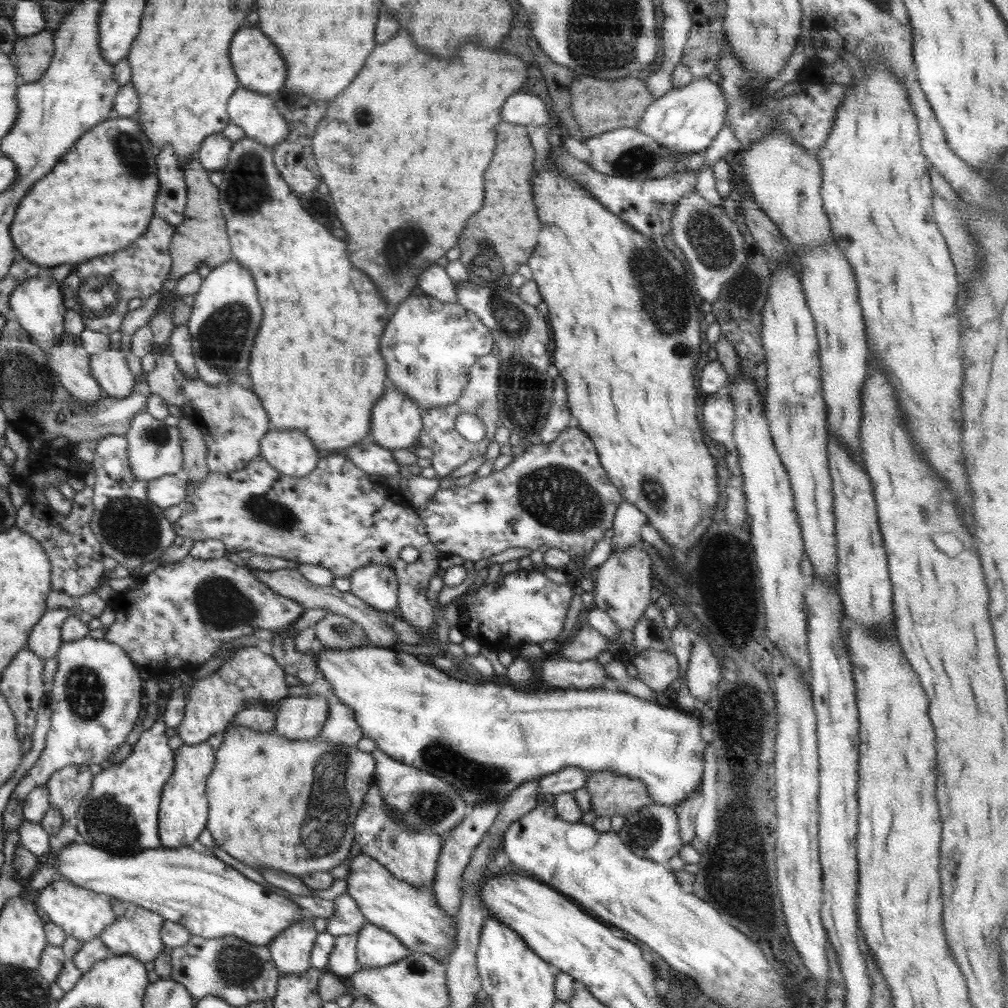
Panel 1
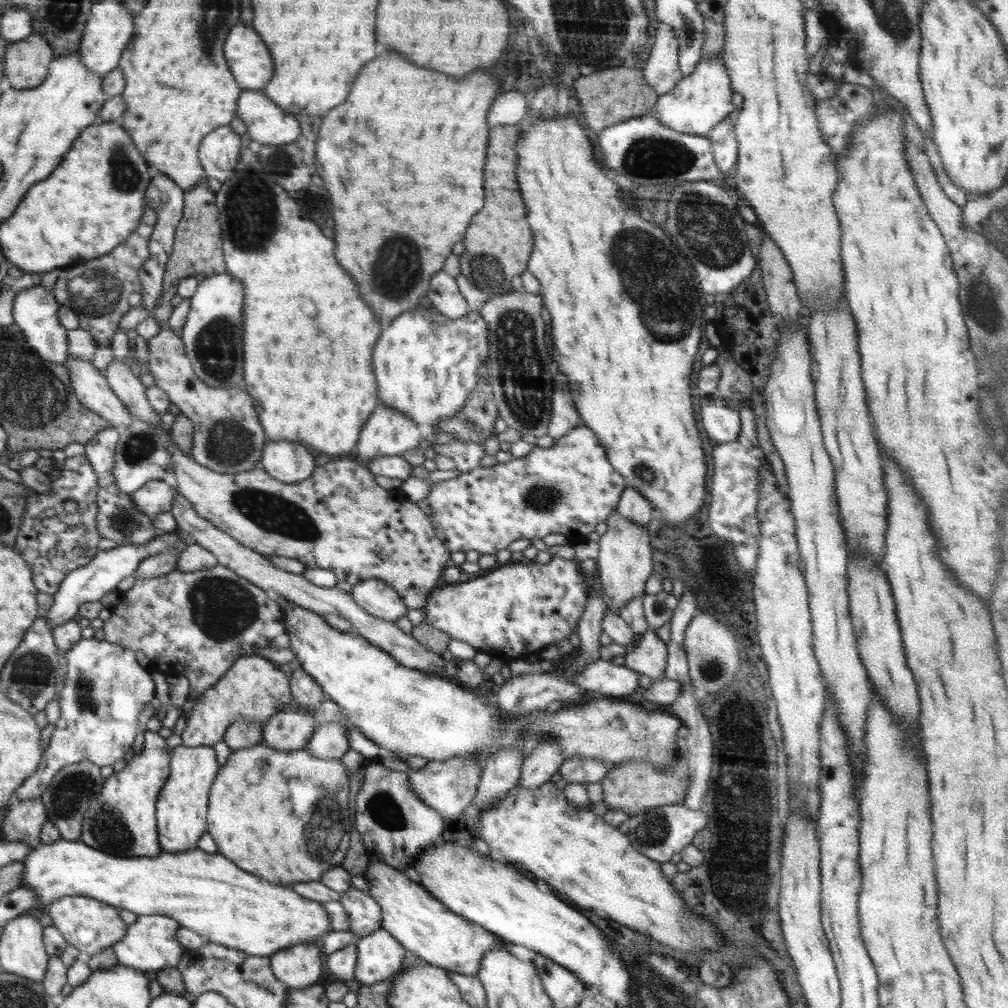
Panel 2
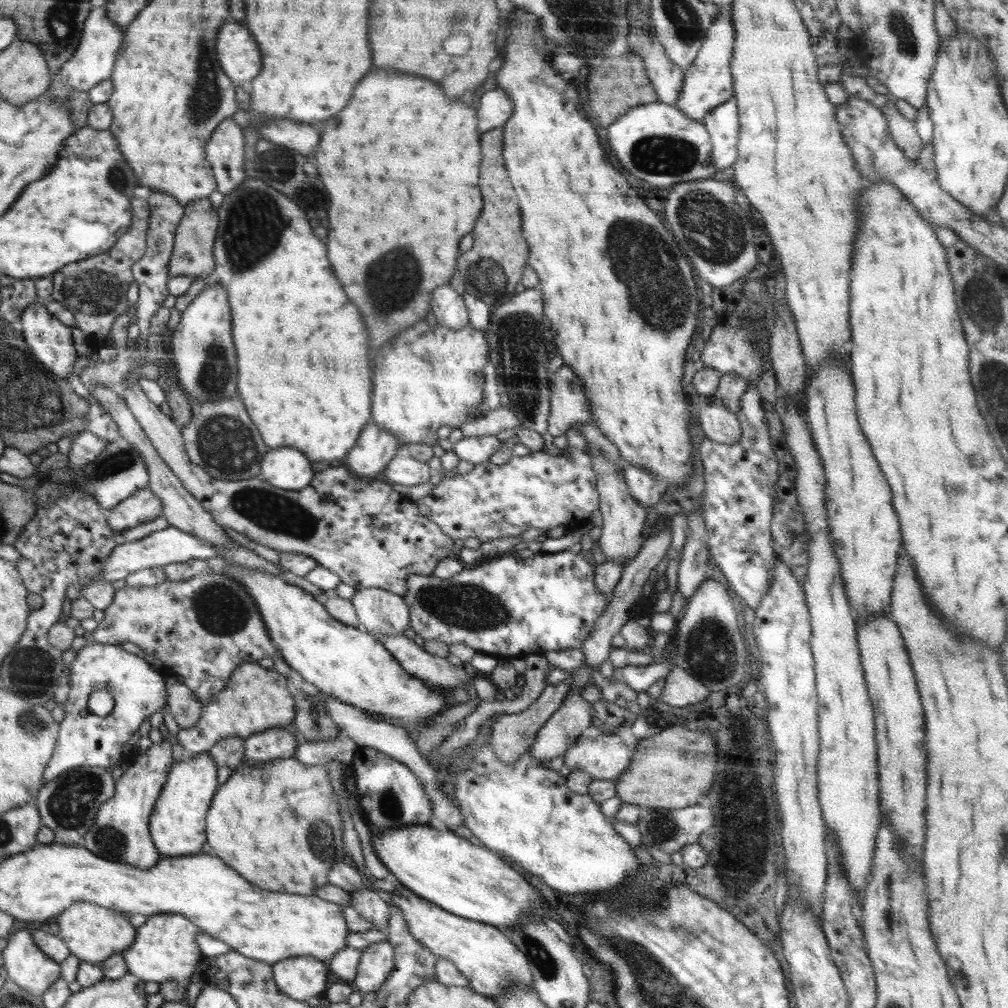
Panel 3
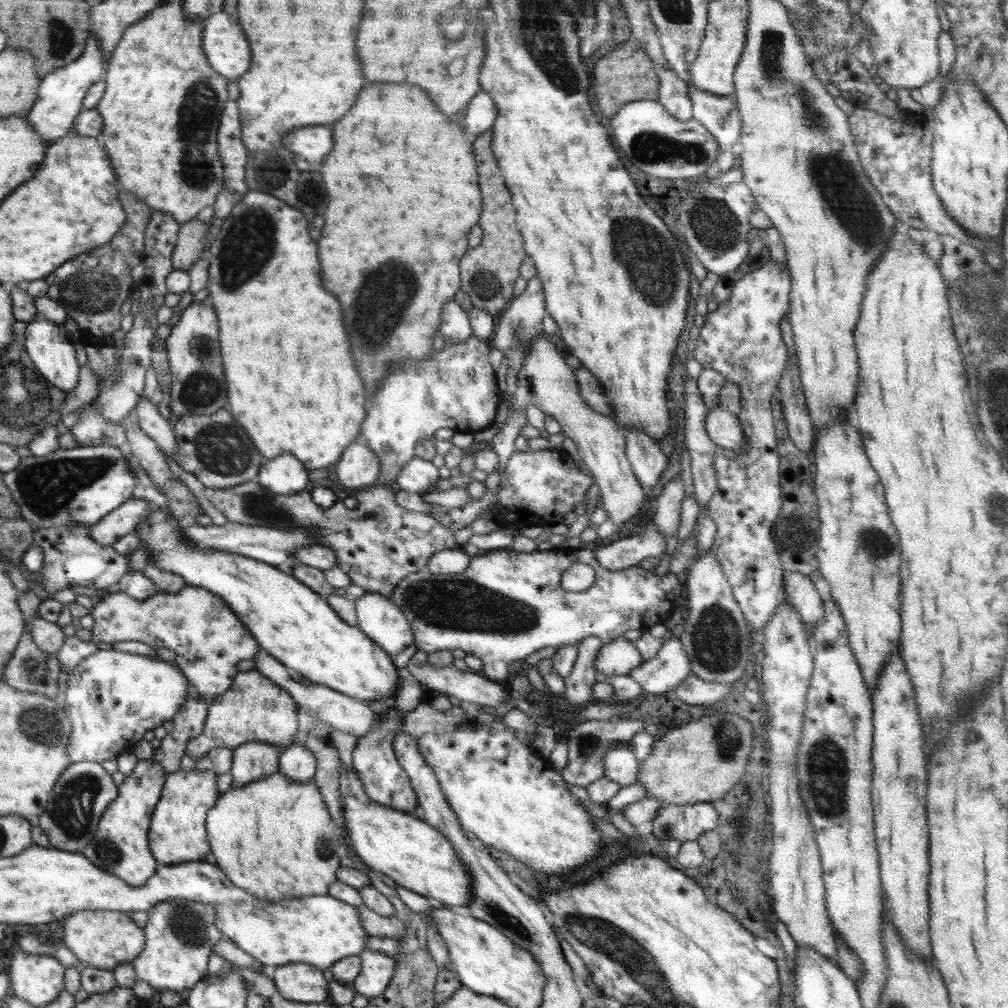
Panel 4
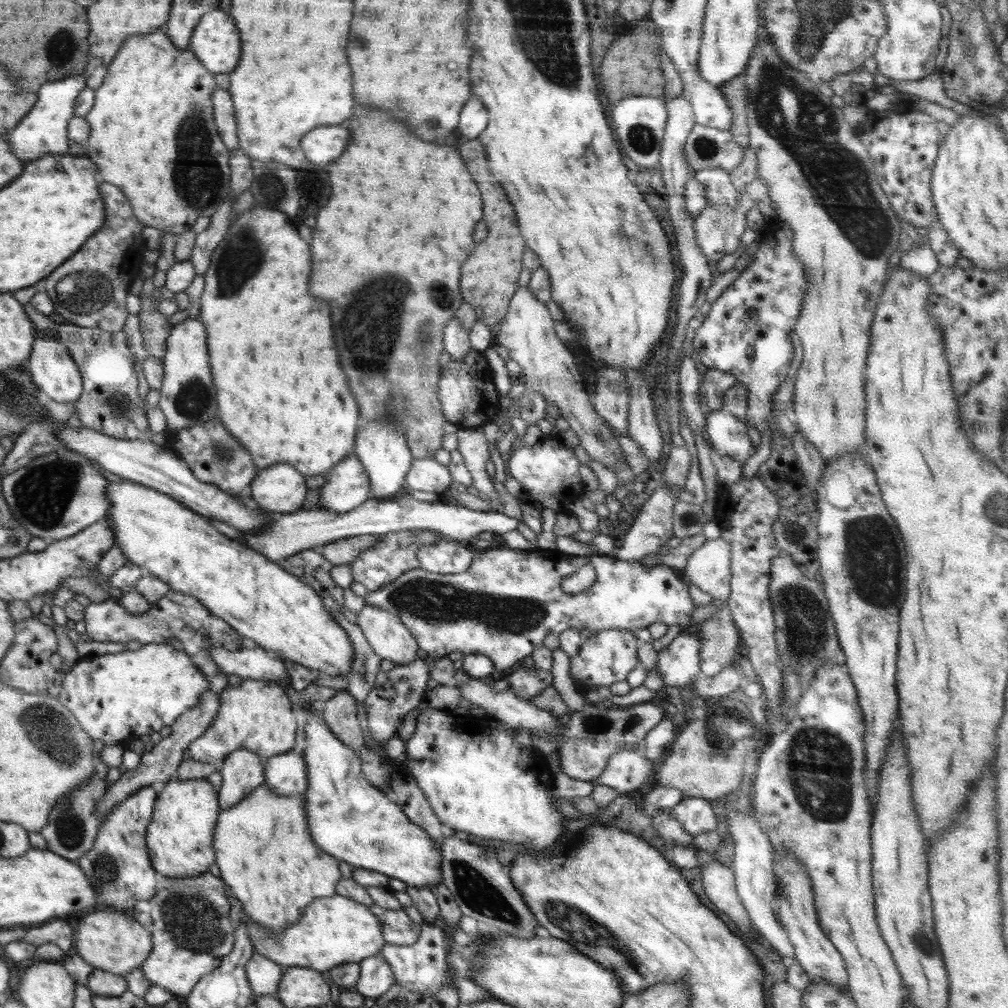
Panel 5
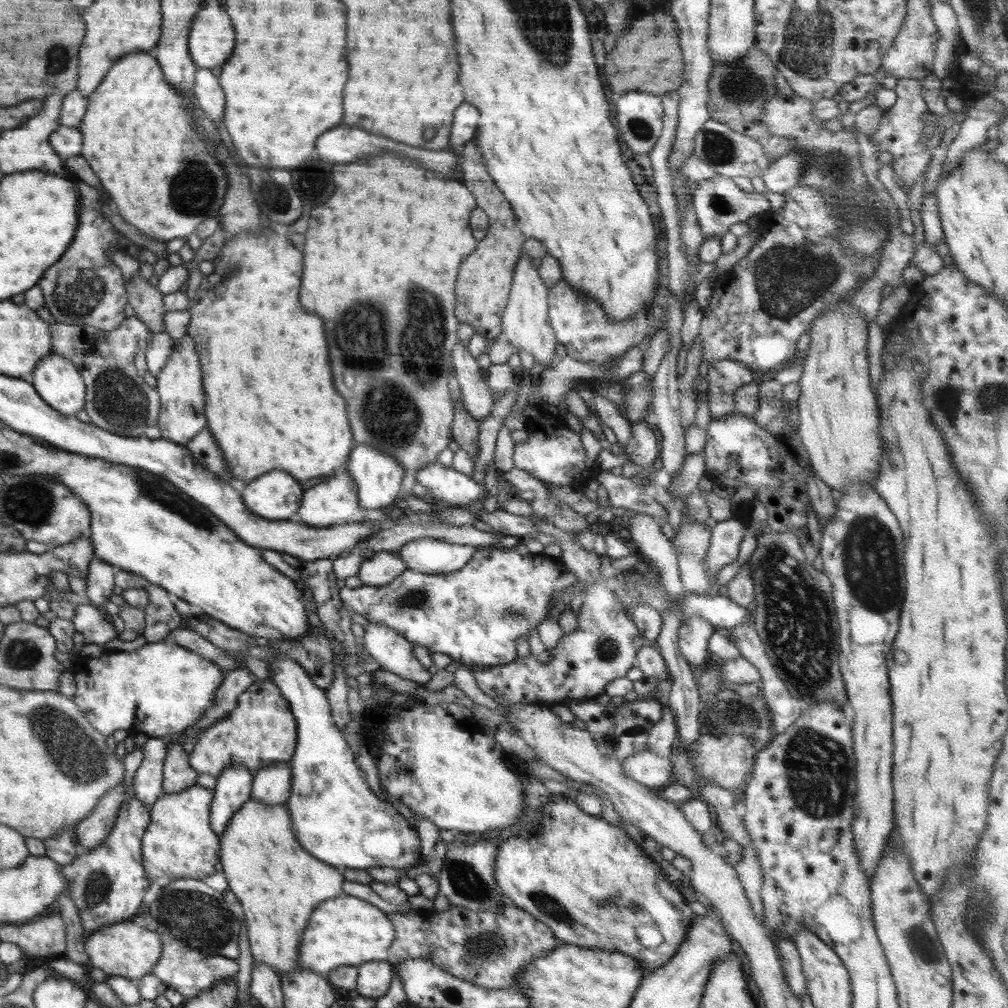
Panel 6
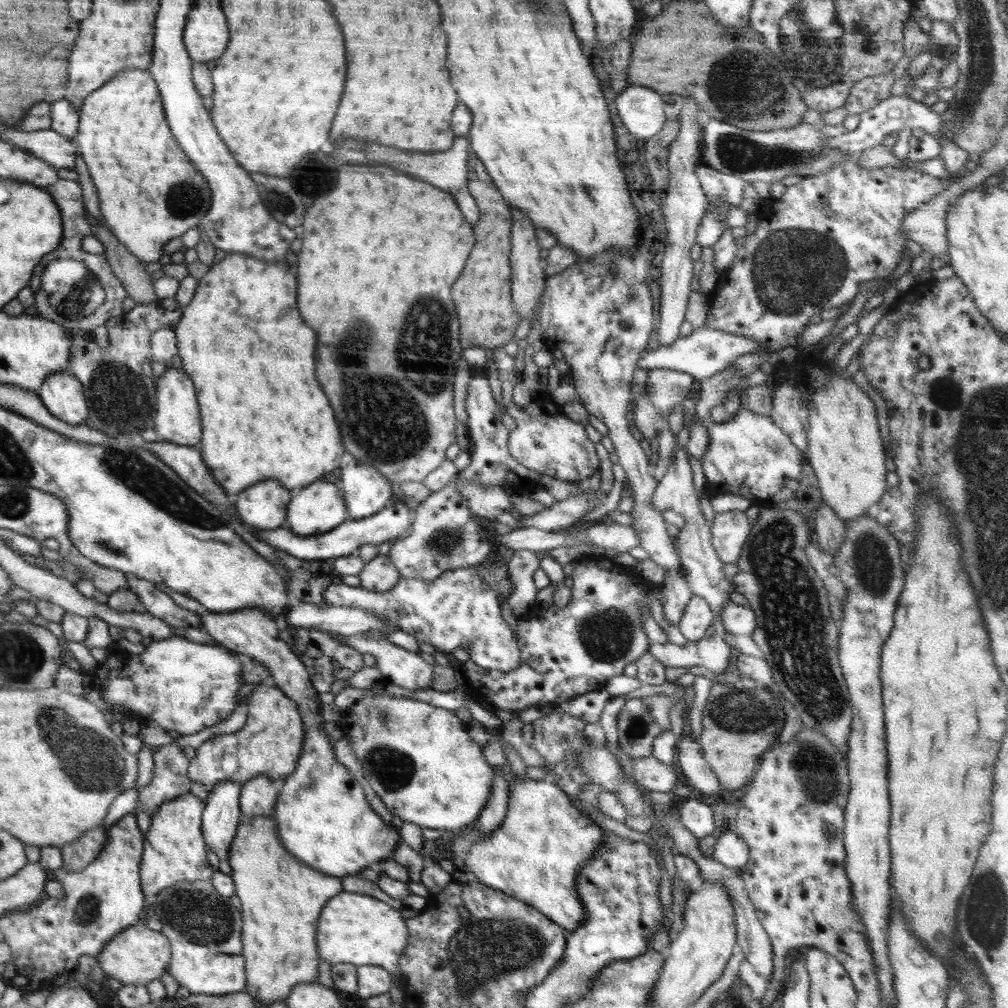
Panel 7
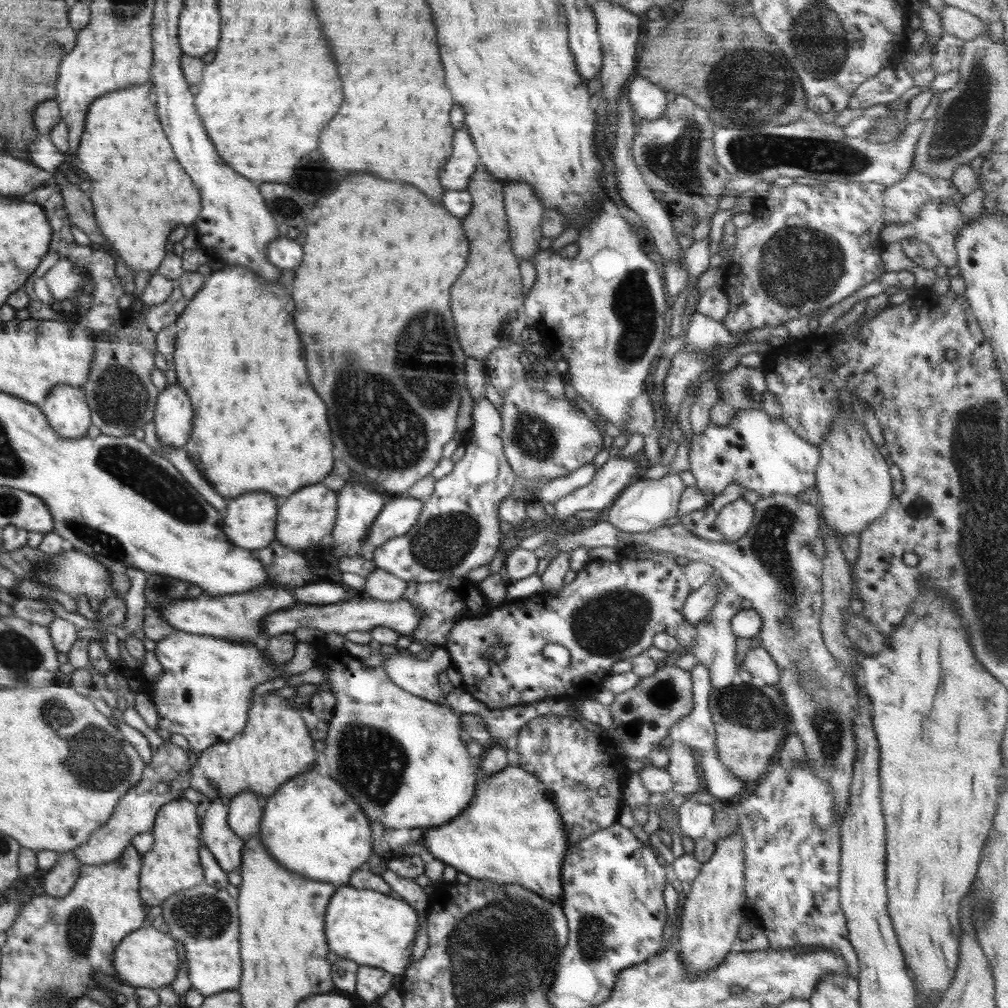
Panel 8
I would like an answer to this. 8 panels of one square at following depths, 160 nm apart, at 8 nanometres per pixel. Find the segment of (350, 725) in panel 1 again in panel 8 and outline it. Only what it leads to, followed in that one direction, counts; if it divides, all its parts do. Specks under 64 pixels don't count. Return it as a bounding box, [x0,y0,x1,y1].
[226,790,266,840]

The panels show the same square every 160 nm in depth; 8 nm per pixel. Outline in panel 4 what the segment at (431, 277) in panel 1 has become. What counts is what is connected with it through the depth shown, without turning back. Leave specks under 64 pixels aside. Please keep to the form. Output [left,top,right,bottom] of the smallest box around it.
[439,299,473,344]

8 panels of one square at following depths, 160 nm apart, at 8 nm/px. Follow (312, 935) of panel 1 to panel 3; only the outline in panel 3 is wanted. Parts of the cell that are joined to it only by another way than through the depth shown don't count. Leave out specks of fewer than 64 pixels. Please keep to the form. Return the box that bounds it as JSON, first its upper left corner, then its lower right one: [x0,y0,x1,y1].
[272,957,328,1001]

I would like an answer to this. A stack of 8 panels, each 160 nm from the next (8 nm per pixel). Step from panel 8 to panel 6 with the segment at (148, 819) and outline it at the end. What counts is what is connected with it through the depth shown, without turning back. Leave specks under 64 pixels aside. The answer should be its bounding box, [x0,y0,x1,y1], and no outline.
[163,743,199,793]

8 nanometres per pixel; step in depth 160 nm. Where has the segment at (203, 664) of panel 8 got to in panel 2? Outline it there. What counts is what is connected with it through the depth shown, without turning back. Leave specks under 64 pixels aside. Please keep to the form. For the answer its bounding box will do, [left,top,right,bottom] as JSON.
[18,637,154,800]

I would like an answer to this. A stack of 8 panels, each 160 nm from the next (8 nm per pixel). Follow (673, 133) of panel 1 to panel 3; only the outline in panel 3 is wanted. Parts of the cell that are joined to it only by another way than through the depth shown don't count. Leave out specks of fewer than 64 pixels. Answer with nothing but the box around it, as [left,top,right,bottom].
[675,6,735,123]

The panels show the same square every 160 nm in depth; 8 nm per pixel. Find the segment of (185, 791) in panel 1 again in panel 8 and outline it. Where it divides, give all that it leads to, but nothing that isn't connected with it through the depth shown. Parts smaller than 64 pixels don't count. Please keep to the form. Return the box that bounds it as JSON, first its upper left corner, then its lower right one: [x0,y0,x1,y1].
[141,798,203,906]

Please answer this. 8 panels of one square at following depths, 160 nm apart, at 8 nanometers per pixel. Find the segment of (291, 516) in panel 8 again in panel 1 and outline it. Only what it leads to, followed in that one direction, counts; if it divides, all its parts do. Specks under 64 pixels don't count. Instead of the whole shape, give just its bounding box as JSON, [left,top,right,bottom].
[371,385,423,451]

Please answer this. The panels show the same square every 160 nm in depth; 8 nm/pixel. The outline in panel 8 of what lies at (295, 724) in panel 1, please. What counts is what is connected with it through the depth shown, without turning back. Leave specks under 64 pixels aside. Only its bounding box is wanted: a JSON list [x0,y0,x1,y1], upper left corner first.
[201,796,245,873]

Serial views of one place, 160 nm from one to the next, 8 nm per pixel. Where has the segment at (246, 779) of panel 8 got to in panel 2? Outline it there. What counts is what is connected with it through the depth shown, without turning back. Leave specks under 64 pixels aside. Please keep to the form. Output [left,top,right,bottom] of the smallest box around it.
[181,654,292,746]

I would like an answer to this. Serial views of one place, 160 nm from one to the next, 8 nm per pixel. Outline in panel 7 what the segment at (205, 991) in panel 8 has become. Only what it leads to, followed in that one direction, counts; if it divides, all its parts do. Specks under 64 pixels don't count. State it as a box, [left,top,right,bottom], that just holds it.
[152,881,245,995]

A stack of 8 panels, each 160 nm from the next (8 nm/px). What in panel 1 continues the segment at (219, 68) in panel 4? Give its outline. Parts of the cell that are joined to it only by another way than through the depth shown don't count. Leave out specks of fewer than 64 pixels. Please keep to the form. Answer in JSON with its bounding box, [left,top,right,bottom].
[230,28,287,97]

